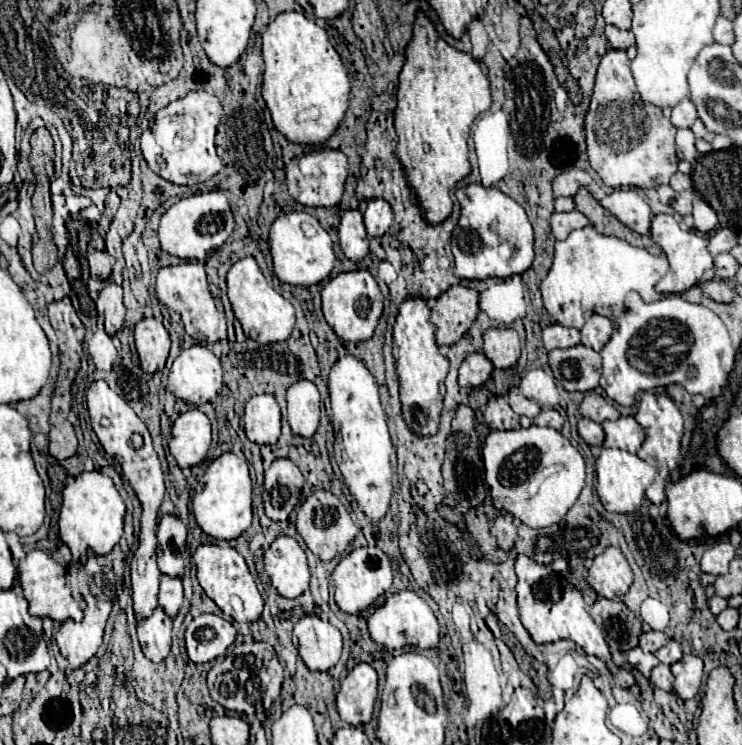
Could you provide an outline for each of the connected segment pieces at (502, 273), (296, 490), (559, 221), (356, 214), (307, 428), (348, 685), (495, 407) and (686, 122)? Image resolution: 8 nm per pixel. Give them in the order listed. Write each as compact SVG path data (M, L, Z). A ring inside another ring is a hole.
M469 184L457 190L457 200L461 204L461 218L451 238L457 278L507 278L529 270L533 262L533 228L527 212L513 198L509 198L497 188Z
M277 458L265 470L263 504L265 514L275 522L287 522L289 514L301 500L303 490L301 470L287 458Z
M571 210L571 212L563 212L563 214L555 212L551 216L551 232L557 240L565 240L573 230L585 228L587 224L589 224L589 220L579 210Z
M345 210L341 214L339 242L349 260L361 260L369 252L369 238L359 210Z
M301 380L287 390L289 426L295 434L309 438L319 426L319 390L313 382Z
M357 664L341 682L337 692L337 710L341 720L361 726L373 718L373 704L377 698L377 672L373 666Z
M503 396L489 398L483 418L491 430L515 430L519 426L519 416L511 410L509 402Z
M685 98L677 106L673 106L673 112L671 112L673 126L687 128L695 122L695 118L697 118L697 108L693 106L693 102L689 102L689 98Z

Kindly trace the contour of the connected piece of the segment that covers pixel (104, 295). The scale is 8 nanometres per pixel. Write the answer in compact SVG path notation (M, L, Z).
M107 284L97 298L97 312L105 318L105 332L115 336L125 322L125 306L123 306L123 288L119 284Z

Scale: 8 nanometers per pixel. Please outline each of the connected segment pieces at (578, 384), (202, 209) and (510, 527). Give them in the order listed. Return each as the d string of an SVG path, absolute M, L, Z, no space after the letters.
M577 344L567 350L551 350L549 366L559 386L567 392L589 392L599 386L601 356L593 348Z
M205 192L181 198L163 216L159 224L161 248L183 260L205 260L209 252L221 248L227 236L233 232L235 220L229 202L223 192Z
M511 514L497 516L491 524L491 534L497 538L499 548L509 552L515 544L515 538L517 538L517 526L513 524L513 516Z

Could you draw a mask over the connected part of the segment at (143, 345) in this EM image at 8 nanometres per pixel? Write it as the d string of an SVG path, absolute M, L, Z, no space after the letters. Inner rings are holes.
M149 316L135 326L135 346L143 372L153 374L157 370L163 370L169 356L171 338L159 320Z

